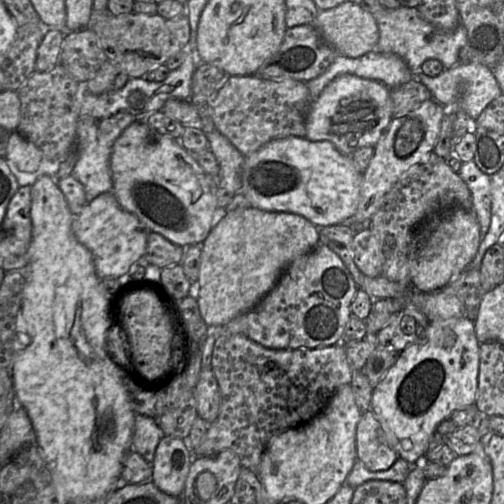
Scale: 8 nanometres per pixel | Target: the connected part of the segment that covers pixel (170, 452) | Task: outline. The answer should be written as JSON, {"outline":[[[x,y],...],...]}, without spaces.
{"outline":[[[164,436],[151,462],[151,481],[164,493],[181,497],[193,454],[185,444],[185,440],[173,436]]]}

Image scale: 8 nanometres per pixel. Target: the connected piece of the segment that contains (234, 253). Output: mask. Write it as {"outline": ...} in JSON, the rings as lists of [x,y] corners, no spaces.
{"outline":[[[255,207],[227,212],[201,246],[197,303],[205,323],[220,328],[253,309],[291,262],[319,244],[319,228],[300,215]]]}

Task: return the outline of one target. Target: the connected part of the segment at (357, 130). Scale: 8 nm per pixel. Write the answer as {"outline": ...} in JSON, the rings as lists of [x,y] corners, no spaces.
{"outline":[[[344,74],[331,81],[312,103],[306,117],[306,135],[310,141],[330,141],[336,149],[346,155],[365,146],[374,147],[393,119],[390,89],[375,80]]]}

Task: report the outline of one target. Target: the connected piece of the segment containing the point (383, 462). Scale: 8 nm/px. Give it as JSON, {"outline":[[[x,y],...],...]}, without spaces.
{"outline":[[[371,410],[363,413],[358,423],[356,449],[357,459],[373,472],[389,469],[399,458],[387,440],[381,421]]]}

